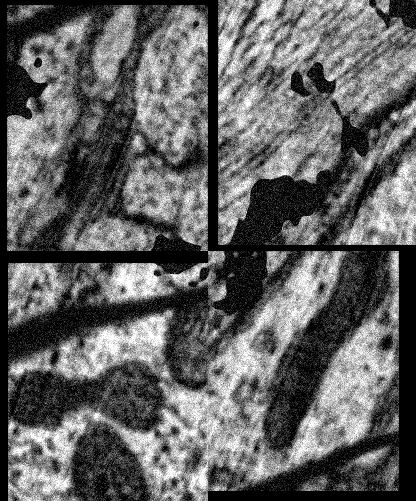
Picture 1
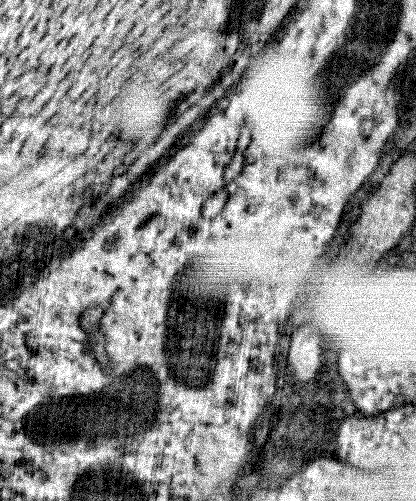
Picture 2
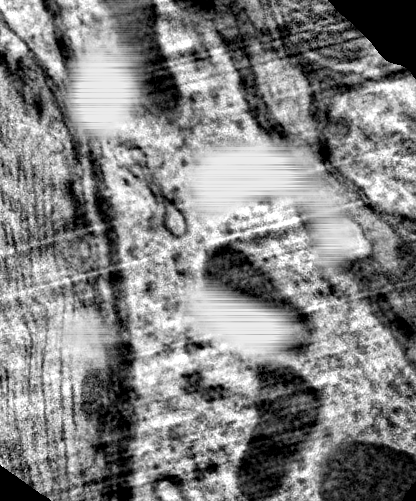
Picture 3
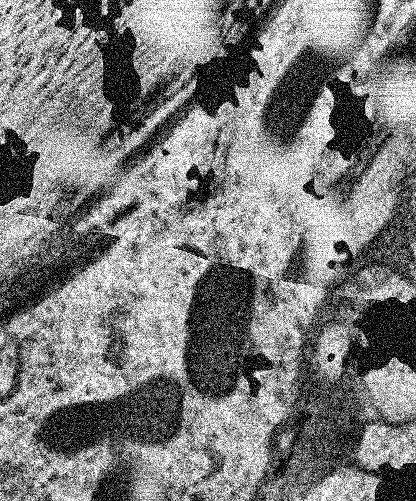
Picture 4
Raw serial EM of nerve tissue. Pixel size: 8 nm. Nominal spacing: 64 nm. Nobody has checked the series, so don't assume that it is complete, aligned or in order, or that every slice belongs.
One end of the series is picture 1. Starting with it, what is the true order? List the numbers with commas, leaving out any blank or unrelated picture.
1, 4, 2, 3

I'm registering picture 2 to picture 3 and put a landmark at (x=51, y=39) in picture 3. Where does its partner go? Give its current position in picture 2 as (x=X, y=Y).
(x=290, y=0)

